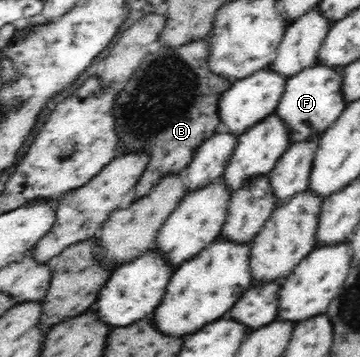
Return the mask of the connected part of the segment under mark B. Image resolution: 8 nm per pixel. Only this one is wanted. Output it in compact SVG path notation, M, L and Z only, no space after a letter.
M207 38L179 47L157 46L147 54L127 82L120 86L113 105L116 132L119 136L119 154L144 151L149 156L148 164L127 199L127 202L141 199L163 177L179 172L193 159L197 148L220 130L218 102L221 95L231 88L232 81L213 73L208 66L210 49Z

